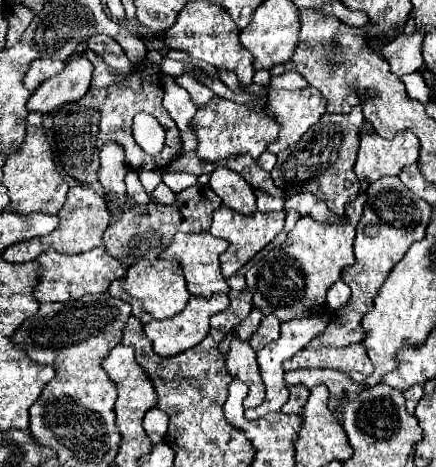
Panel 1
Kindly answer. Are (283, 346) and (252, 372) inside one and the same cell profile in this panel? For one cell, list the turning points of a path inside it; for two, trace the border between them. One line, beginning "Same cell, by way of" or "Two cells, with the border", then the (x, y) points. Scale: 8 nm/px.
Two cells, with the border (257, 352), (258, 367), (260, 368), (260, 375), (262, 376), (265, 385), (264, 401)

